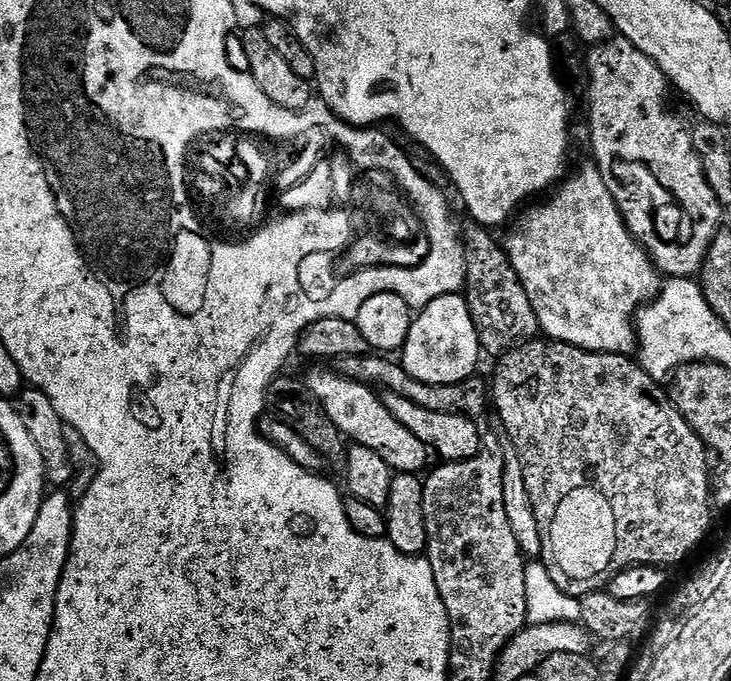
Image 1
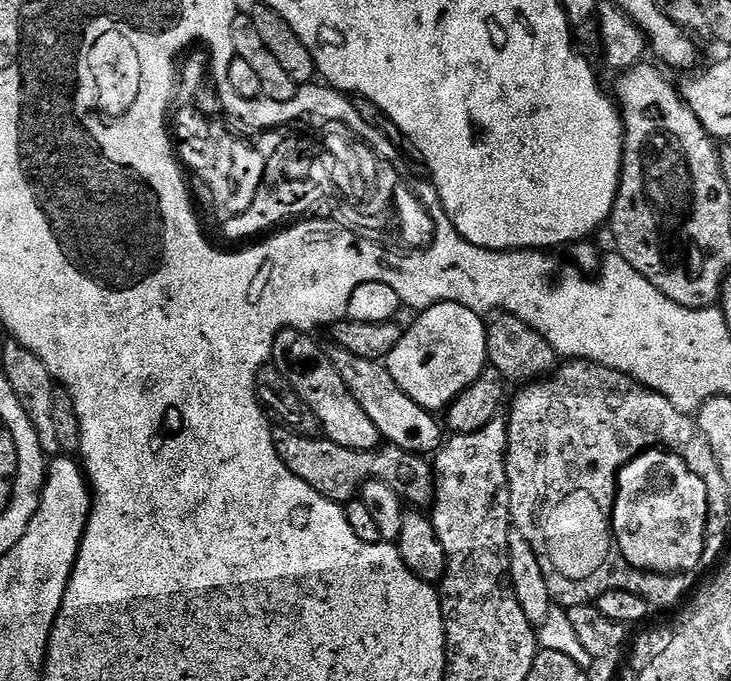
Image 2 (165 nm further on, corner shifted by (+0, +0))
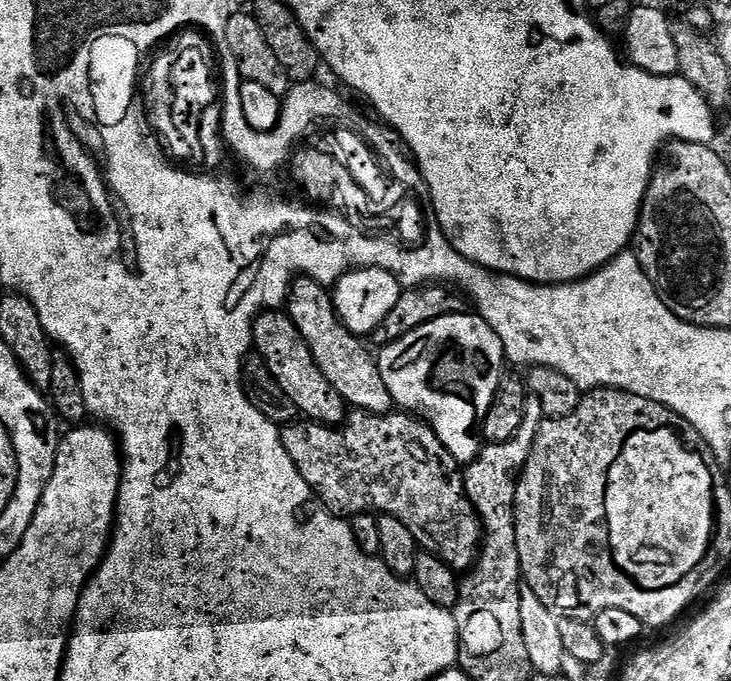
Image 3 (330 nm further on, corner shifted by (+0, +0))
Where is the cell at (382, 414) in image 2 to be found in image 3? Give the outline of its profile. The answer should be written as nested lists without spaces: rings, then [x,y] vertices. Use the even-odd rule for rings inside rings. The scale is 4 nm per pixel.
[[[297,276],[288,288],[286,314],[298,328],[302,342],[306,342],[310,348],[314,362],[318,362],[318,370],[322,370],[322,374],[326,374],[326,382],[330,382],[330,386],[342,394],[349,409],[379,416],[387,416],[393,411],[392,395],[390,390],[386,390],[386,382],[382,382],[377,357],[371,356],[368,353],[369,345],[361,337],[353,335],[340,321],[336,304],[332,301],[332,292],[325,285],[311,280],[309,276]]]

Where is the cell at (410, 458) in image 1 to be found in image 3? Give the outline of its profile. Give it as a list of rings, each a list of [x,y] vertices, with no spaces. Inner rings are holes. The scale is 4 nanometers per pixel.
[[[280,310],[260,313],[252,324],[252,342],[255,355],[262,357],[270,374],[274,374],[274,382],[278,382],[282,390],[286,390],[286,395],[290,402],[294,402],[301,417],[317,424],[343,425],[346,405],[342,394],[338,394],[338,390],[334,390],[334,386],[326,382],[326,374],[318,370],[318,362],[314,362],[310,348],[306,346],[306,342],[302,342],[298,328],[287,314]]]

